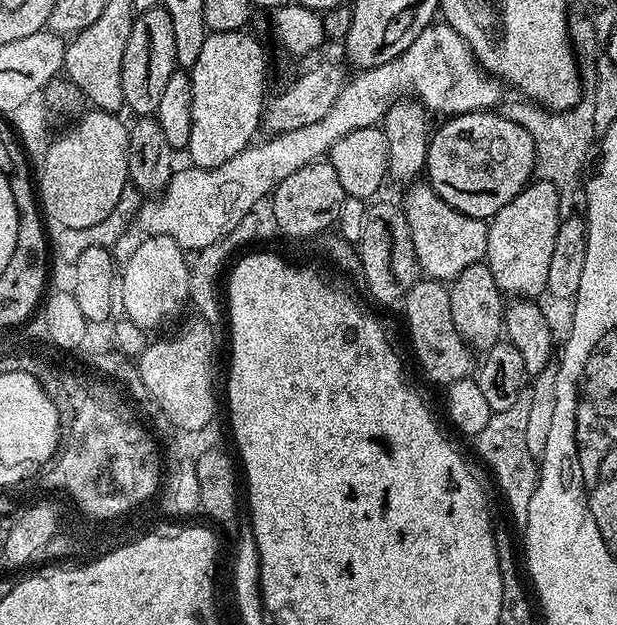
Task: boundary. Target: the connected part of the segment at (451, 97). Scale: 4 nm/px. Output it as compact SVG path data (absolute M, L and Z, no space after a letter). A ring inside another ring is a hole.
M439 20L425 28L417 40L401 56L389 60L380 66L374 66L372 70L359 70L356 78L346 83L342 92L337 96L333 108L317 120L317 124L305 124L305 128L293 128L284 134L276 134L268 137L268 142L256 141L254 144L246 146L233 160L221 164L212 170L202 170L201 167L192 165L191 170L176 169L168 184L154 200L144 201L143 207L139 209L137 215L137 226L144 230L143 234L171 237L176 244L181 246L184 251L198 252L204 250L209 244L221 240L241 220L245 220L247 214L252 213L259 201L266 199L274 191L275 187L285 180L285 176L293 176L297 168L305 168L309 164L326 159L330 155L333 144L341 140L349 132L357 132L361 128L379 126L391 103L400 97L402 90L412 90L414 97L427 107L428 111L435 110L441 116L452 116L475 111L490 111L498 107L501 102L499 90L501 86L496 79L492 78L478 60L473 56L469 44L456 30L447 25L446 22Z

